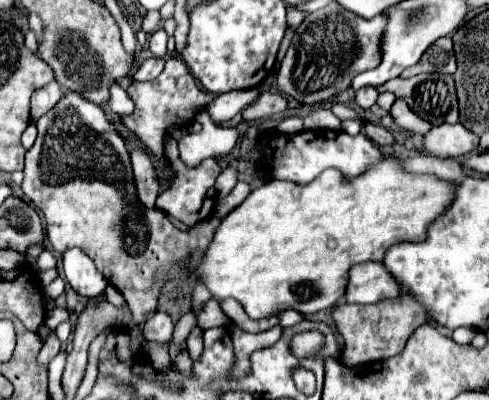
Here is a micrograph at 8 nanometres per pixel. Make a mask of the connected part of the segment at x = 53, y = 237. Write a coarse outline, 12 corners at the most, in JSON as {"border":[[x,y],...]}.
{"border":[[80,93],[36,123],[22,191],[56,253],[80,247],[132,313],[220,219],[140,205],[124,139]]}

